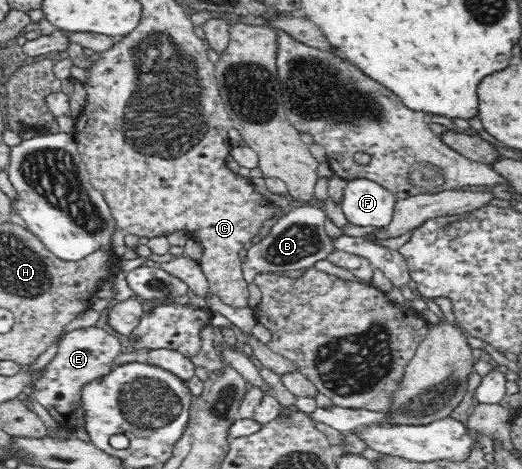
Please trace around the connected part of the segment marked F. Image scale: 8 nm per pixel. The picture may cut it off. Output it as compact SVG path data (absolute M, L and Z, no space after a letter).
M368 179L348 180L340 209L349 223L368 227L386 227L395 210L394 194Z

